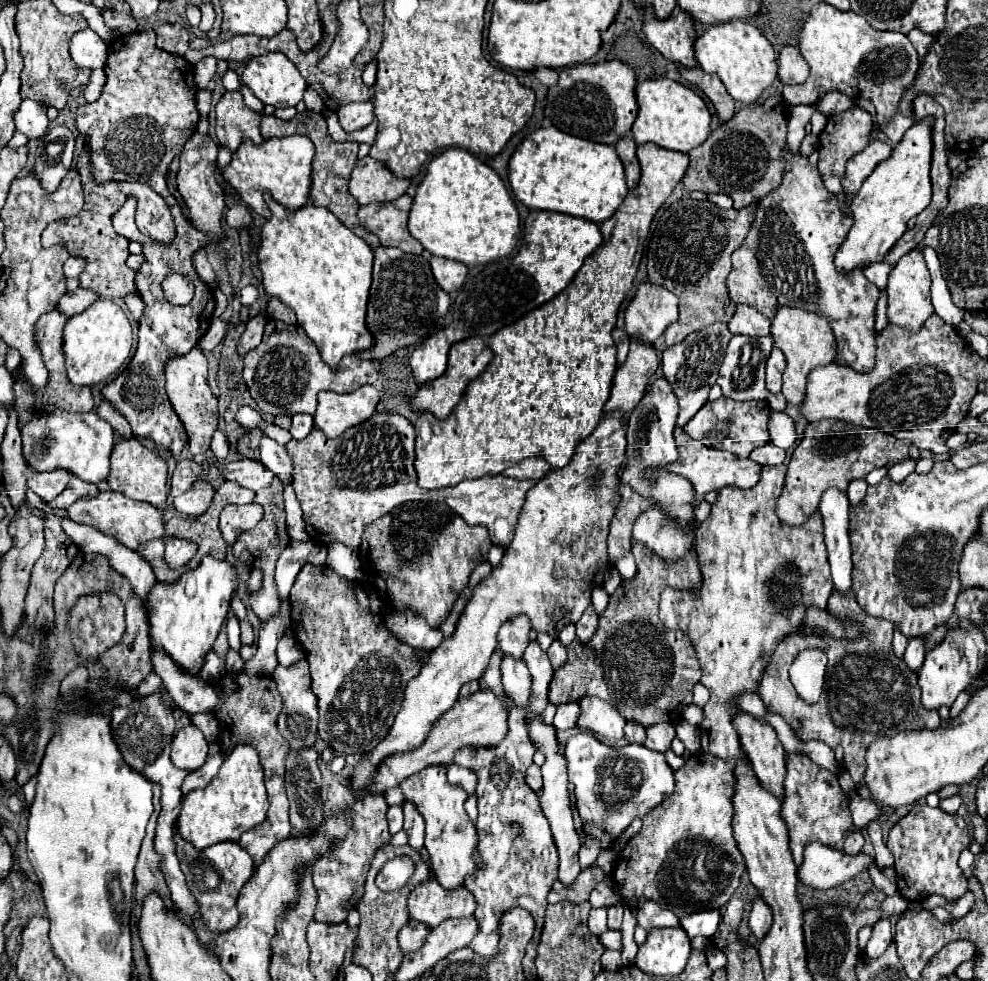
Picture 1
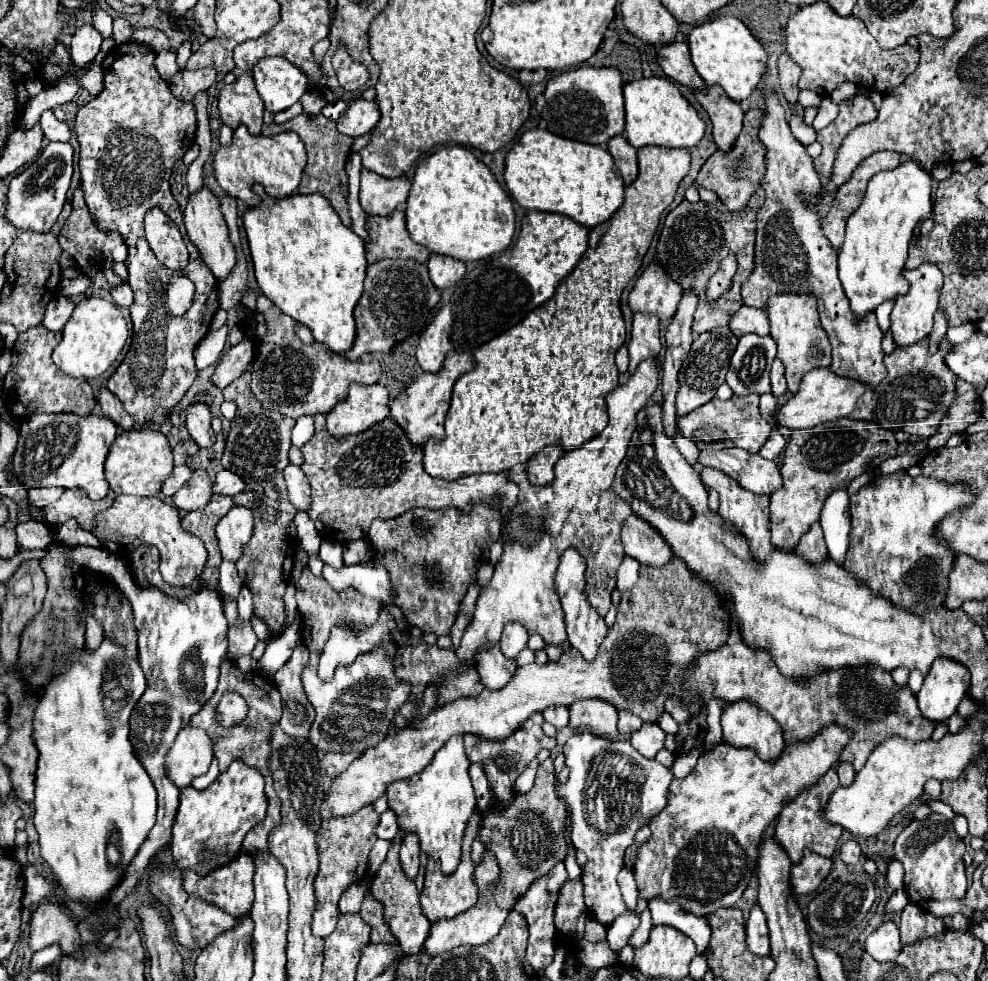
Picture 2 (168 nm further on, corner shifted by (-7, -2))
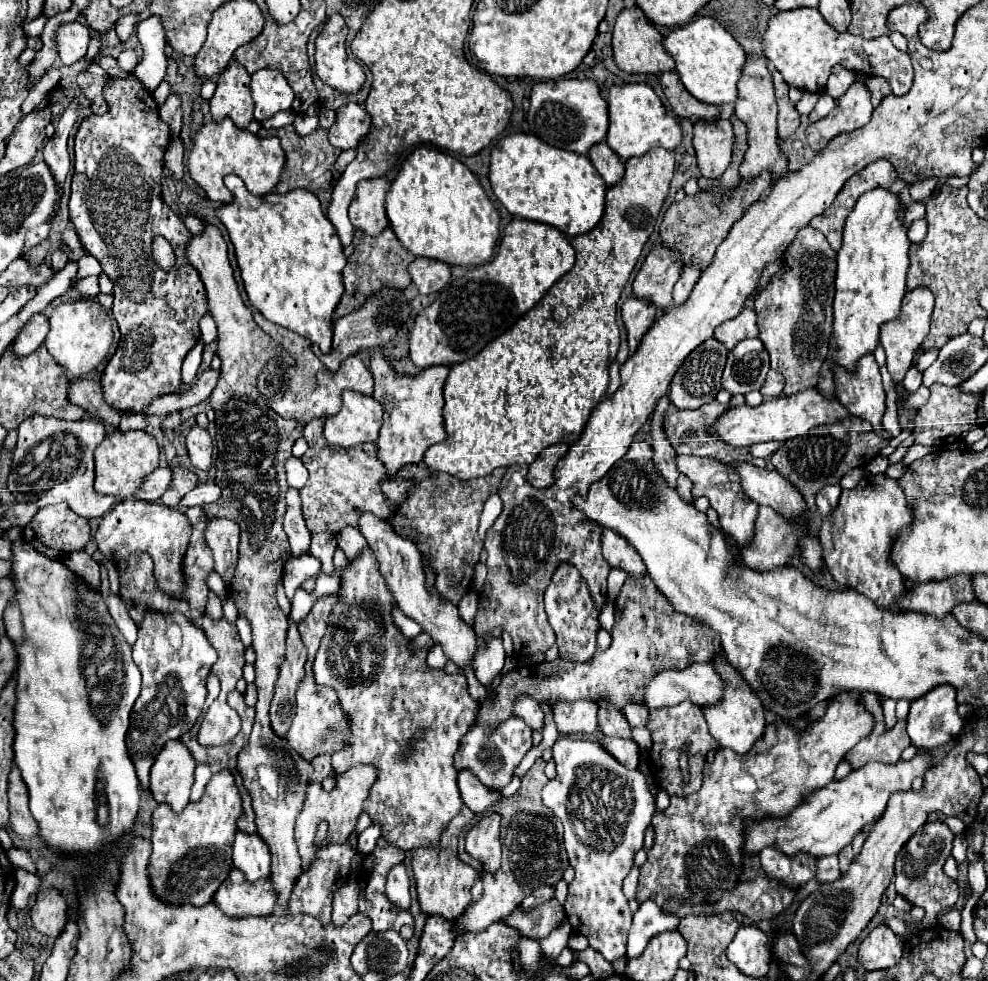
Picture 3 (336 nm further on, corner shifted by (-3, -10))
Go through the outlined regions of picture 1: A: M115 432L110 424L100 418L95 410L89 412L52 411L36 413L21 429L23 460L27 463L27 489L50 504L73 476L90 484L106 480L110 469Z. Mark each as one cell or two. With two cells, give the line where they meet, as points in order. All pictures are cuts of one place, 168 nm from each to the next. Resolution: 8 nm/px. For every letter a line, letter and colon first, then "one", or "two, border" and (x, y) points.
A: two, border (28, 471), (50, 471), (53, 468), (63, 468), (73, 475)

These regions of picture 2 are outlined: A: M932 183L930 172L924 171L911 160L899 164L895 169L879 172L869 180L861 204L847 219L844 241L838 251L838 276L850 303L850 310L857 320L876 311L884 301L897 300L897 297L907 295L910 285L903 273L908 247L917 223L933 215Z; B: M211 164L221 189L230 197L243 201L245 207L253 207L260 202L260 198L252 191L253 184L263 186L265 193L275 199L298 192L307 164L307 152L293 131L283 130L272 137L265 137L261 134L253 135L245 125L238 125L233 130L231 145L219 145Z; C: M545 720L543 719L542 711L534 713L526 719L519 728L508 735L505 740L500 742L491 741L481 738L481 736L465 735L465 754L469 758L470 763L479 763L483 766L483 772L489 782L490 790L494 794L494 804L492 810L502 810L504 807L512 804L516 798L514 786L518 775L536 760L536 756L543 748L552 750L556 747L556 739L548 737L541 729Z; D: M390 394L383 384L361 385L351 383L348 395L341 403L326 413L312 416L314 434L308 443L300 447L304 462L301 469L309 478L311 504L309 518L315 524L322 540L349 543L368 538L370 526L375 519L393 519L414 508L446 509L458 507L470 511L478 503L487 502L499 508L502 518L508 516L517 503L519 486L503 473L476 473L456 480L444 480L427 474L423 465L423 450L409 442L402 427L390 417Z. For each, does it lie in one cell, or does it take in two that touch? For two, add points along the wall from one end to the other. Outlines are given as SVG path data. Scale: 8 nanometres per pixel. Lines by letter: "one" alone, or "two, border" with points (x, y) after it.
A: one
B: one
C: one
D: two, border (326, 415), (325, 427), (331, 434), (337, 437), (363, 432), (389, 416)

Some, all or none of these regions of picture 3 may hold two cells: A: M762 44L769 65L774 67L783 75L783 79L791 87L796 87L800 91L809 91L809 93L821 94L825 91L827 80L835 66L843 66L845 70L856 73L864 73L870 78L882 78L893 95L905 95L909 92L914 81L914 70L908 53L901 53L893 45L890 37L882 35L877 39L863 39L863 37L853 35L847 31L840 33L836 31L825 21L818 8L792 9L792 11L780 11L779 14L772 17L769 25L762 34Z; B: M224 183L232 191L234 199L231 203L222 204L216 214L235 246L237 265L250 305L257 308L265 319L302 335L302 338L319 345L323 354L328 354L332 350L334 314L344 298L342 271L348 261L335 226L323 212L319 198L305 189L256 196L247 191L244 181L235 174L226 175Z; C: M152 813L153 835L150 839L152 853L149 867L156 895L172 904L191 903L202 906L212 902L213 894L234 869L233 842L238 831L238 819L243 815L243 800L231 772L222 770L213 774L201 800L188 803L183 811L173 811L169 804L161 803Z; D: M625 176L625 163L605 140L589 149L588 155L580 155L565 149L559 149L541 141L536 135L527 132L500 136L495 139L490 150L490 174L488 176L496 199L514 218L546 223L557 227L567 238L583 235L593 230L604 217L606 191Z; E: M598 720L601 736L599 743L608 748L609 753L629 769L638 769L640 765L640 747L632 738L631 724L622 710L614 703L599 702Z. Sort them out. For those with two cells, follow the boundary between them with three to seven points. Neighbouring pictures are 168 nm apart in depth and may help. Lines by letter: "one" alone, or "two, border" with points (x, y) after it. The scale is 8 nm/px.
A: one
B: one
C: one
D: two, border (588, 155), (594, 168), (608, 186)
E: two, border (601, 735), (616, 737), (630, 739)

